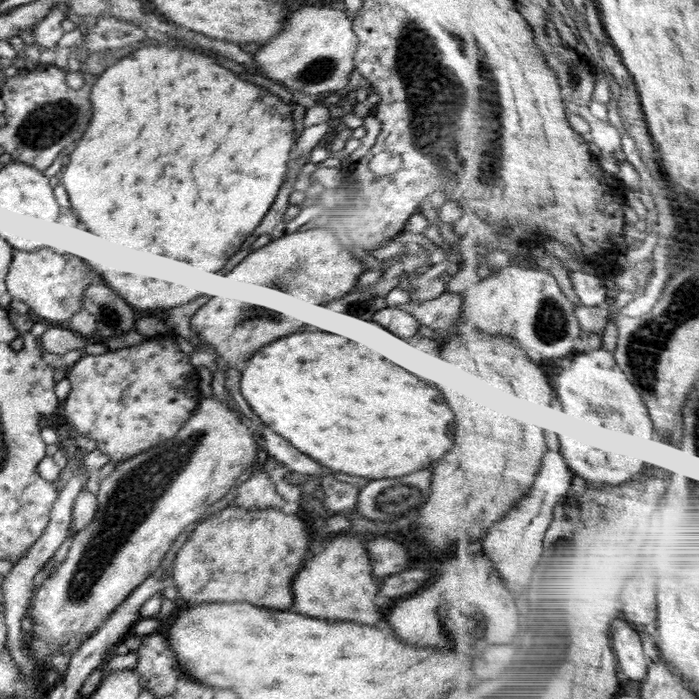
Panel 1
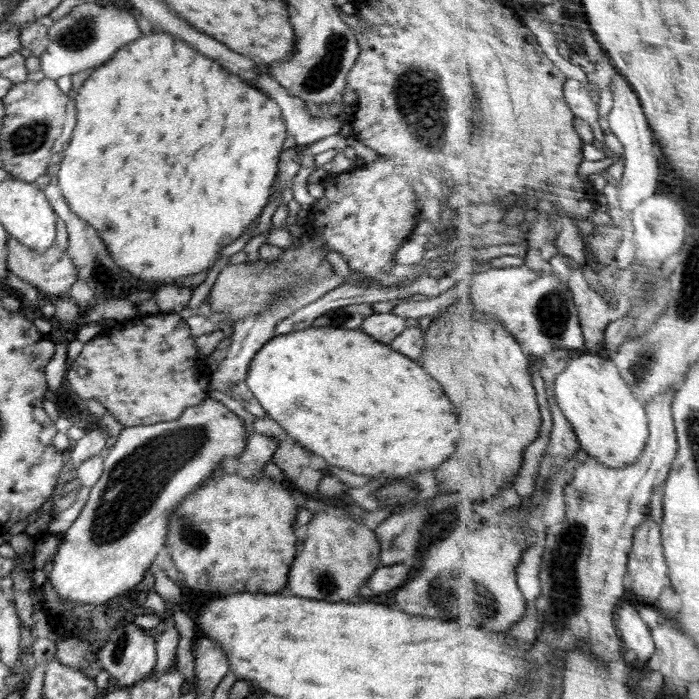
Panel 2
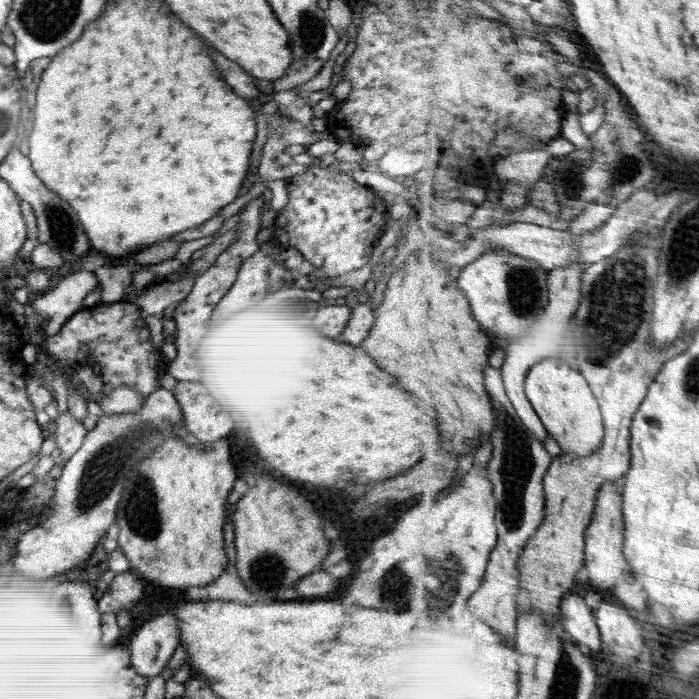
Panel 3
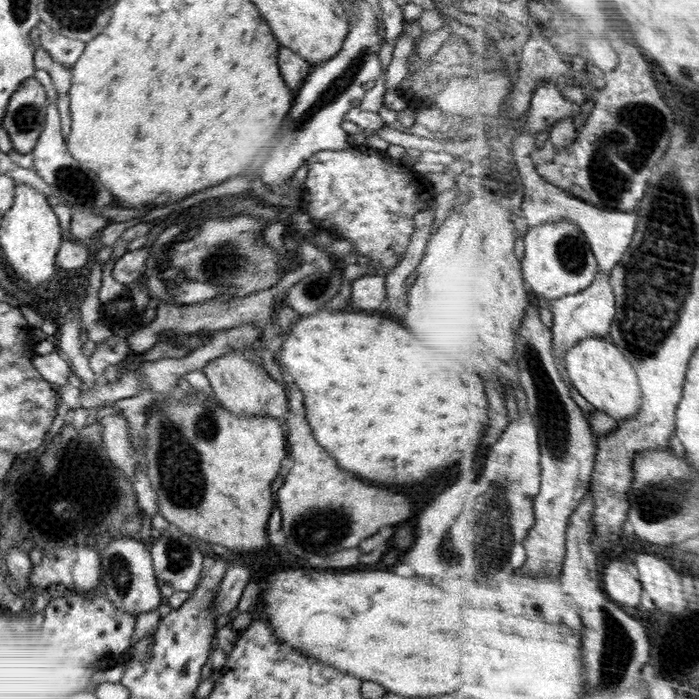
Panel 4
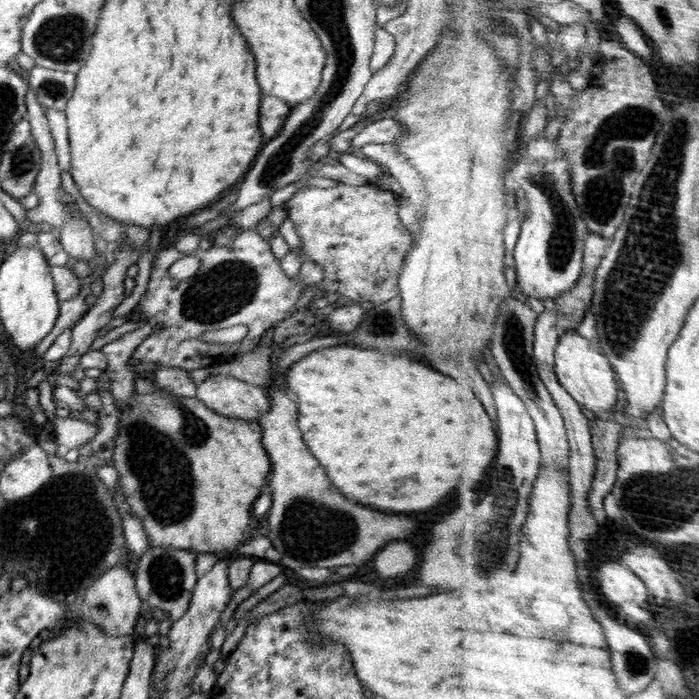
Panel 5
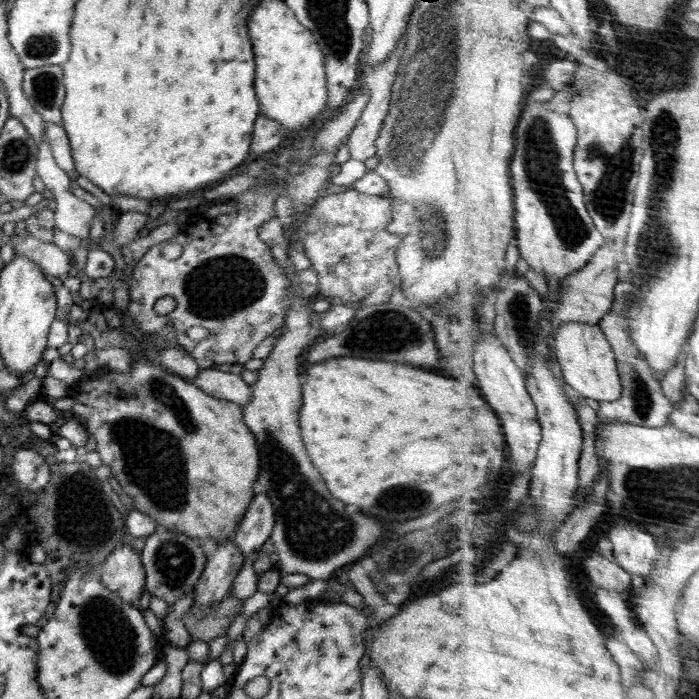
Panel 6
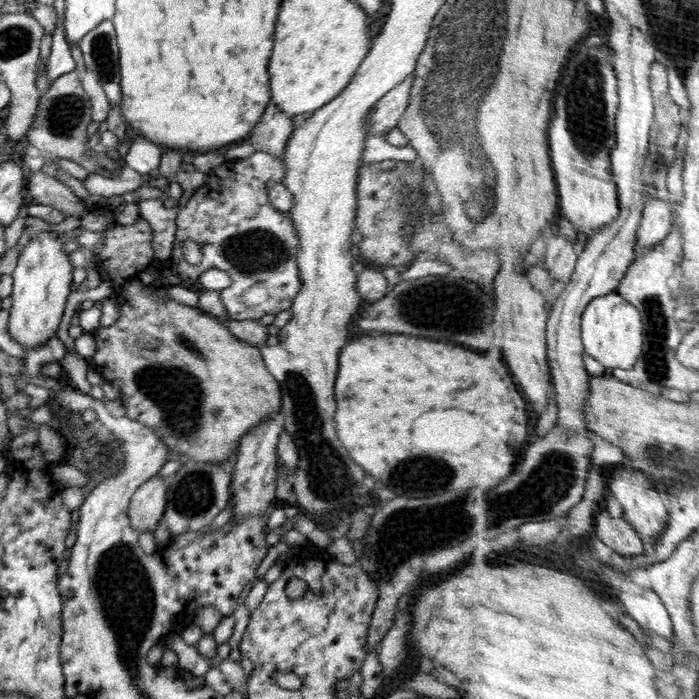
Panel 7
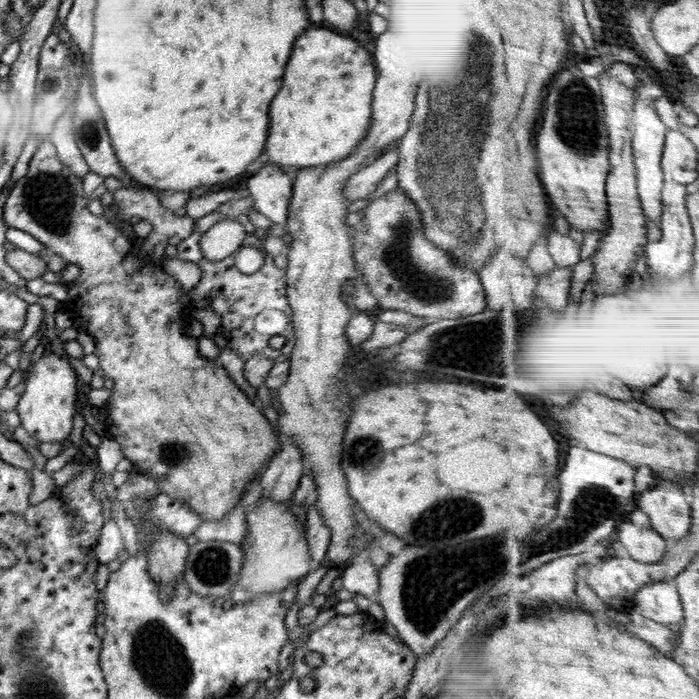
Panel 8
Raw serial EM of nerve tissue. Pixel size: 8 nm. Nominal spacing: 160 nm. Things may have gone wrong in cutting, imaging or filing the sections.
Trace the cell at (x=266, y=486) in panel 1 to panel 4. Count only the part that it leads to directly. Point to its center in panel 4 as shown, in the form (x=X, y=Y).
(x=240, y=388)

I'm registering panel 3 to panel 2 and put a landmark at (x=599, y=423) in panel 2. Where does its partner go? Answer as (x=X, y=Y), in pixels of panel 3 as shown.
(x=561, y=432)

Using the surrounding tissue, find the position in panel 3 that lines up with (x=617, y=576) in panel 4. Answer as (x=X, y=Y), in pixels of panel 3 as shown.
(x=570, y=601)

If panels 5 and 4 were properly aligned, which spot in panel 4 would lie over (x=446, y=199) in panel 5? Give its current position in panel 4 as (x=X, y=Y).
(x=458, y=180)

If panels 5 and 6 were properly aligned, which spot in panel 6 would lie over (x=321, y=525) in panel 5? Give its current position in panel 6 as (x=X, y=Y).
(x=323, y=531)

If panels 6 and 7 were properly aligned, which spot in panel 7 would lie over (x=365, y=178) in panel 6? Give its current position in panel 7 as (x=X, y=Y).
(x=406, y=136)

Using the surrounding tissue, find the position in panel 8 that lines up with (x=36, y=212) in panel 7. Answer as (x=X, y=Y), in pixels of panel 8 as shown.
(x=39, y=297)

